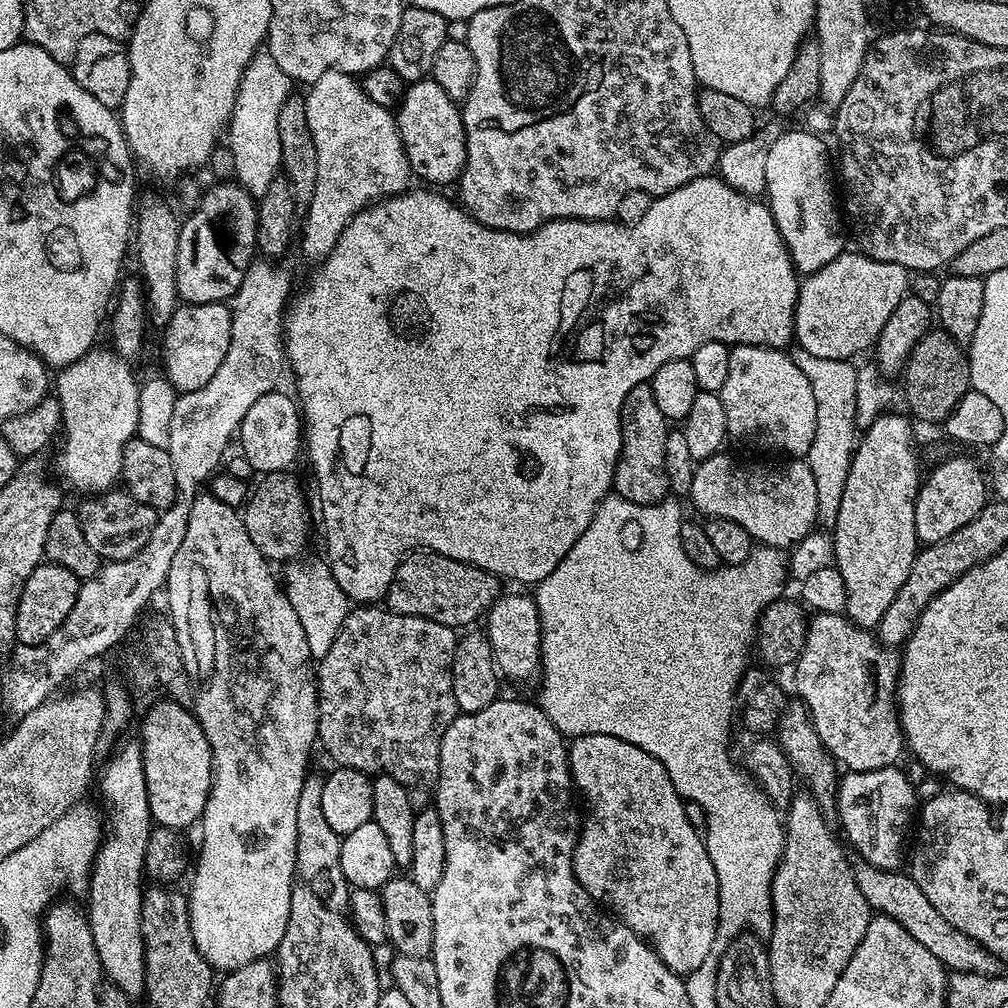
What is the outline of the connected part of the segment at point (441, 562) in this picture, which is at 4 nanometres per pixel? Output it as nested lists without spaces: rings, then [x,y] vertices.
[[[417,550],[403,557],[388,587],[386,607],[403,616],[421,616],[453,630],[472,626],[502,595],[502,581],[478,566],[458,562],[455,556]]]

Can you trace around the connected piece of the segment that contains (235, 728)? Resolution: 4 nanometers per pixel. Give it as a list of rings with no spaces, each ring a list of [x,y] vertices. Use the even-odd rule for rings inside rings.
[[[200,494],[190,506],[190,522],[186,522],[186,538],[182,538],[182,546],[178,546],[178,554],[174,554],[174,562],[170,562],[168,571],[168,612],[170,621],[181,647],[182,662],[188,671],[192,686],[195,688],[194,715],[202,726],[202,734],[206,734],[206,742],[210,742],[212,755],[212,785],[206,798],[204,812],[198,821],[200,828],[200,857],[195,857],[191,869],[192,889],[187,889],[188,913],[190,914],[190,934],[194,934],[194,946],[198,954],[217,973],[227,974],[236,968],[246,966],[255,960],[271,957],[277,946],[282,942],[282,934],[286,934],[286,922],[290,922],[290,898],[292,897],[292,879],[296,877],[296,843],[298,842],[298,794],[302,794],[305,776],[309,775],[308,751],[318,740],[318,702],[316,701],[316,677],[310,661],[310,646],[306,646],[306,634],[302,634],[302,622],[298,622],[298,614],[294,614],[294,606],[290,606],[281,581],[272,573],[273,565],[250,542],[250,534],[246,534],[243,515],[237,509],[218,502],[211,494]]]

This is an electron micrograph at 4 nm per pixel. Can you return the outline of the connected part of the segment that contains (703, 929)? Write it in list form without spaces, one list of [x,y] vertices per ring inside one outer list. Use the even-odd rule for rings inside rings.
[[[610,734],[575,737],[568,744],[568,765],[575,791],[579,795],[581,792],[588,803],[588,816],[586,812],[582,835],[572,855],[578,882],[593,900],[611,909],[620,923],[647,941],[671,972],[687,977],[713,955],[712,947],[718,944],[718,874],[714,874],[704,837],[692,825],[689,809],[674,790],[666,766],[646,750]]]

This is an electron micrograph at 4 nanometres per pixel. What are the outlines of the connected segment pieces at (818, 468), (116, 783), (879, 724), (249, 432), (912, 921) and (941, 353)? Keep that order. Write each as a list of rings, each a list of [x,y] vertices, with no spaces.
[[[802,349],[795,351],[793,360],[811,382],[811,389],[814,390],[816,408],[814,442],[811,443],[806,461],[813,471],[816,483],[817,525],[830,530],[835,527],[837,522],[846,476],[849,474],[852,453],[855,451],[858,440],[856,425],[857,369],[851,361],[816,358]]]
[[[132,738],[125,744],[117,743],[107,760],[104,769],[101,772],[99,769],[98,782],[100,778],[100,794],[104,798],[108,816],[106,812],[106,827],[103,829],[100,848],[96,851],[92,874],[86,885],[86,915],[90,934],[94,934],[94,950],[98,950],[101,973],[127,996],[140,998],[145,995],[146,982],[144,939],[140,921],[145,889],[140,888],[140,879],[143,881],[146,876],[146,842],[152,833],[154,821],[150,814],[139,739]]]
[[[816,612],[808,621],[808,633],[800,657],[796,659],[796,692],[799,703],[808,709],[820,744],[836,761],[850,772],[869,772],[893,767],[905,747],[900,731],[898,685],[900,656],[891,647],[880,643],[869,629],[860,628],[847,615]]]
[[[282,390],[267,392],[254,402],[247,410],[245,418],[240,423],[238,441],[240,440],[240,452],[250,462],[255,473],[268,475],[270,473],[287,471],[297,458],[301,455],[303,447],[303,421],[302,414],[289,394]]]
[[[863,862],[857,863],[855,870],[858,890],[862,890],[862,898],[866,898],[873,913],[894,918],[894,922],[904,927],[906,934],[918,938],[920,945],[926,946],[926,950],[930,950],[934,958],[942,961],[945,969],[952,972],[977,972],[980,976],[1001,975],[1000,959],[986,951],[974,938],[962,934],[962,930],[950,926],[950,922],[946,922],[946,918],[942,918],[942,914],[938,914],[938,910],[930,906],[926,894],[918,890],[911,875],[904,873],[903,876],[903,871],[900,870],[884,872]]]
[[[930,330],[912,351],[908,367],[902,373],[903,380],[904,396],[908,399],[907,411],[917,421],[920,419],[928,424],[939,425],[962,402],[962,398],[970,390],[968,357],[965,349],[952,339],[949,332]]]

